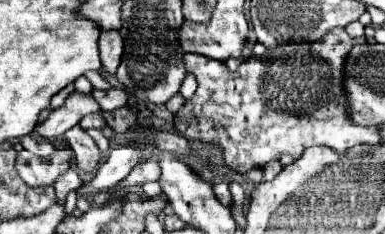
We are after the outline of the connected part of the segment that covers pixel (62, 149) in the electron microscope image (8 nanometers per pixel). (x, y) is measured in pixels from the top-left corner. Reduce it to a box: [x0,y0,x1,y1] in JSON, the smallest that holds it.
[17,146,71,186]

